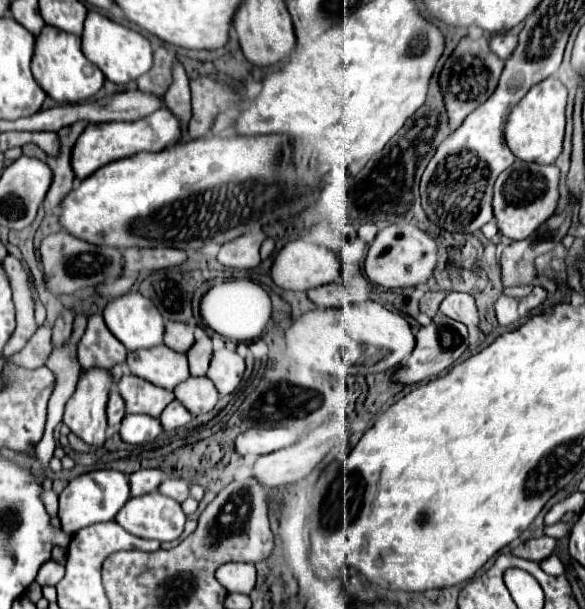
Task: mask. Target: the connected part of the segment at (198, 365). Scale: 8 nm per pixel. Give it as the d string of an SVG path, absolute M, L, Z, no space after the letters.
M198 331L196 343L192 345L192 349L186 355L188 355L188 363L190 363L190 375L194 375L194 377L206 375L206 371L210 367L210 359L212 359L210 337L204 331Z

